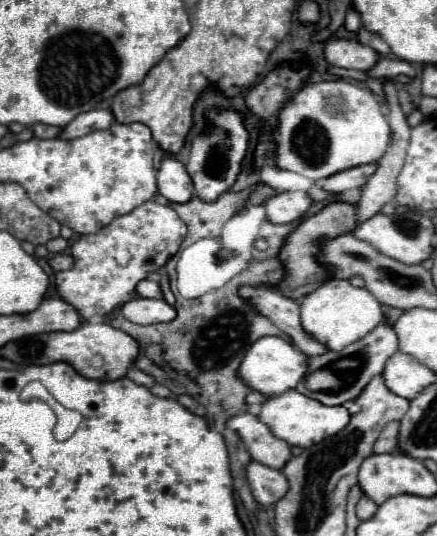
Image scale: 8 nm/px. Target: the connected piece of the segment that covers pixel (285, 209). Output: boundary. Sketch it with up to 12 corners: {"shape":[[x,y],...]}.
{"shape":[[282,192],[266,204],[274,224],[300,220],[312,206],[306,192]]}

